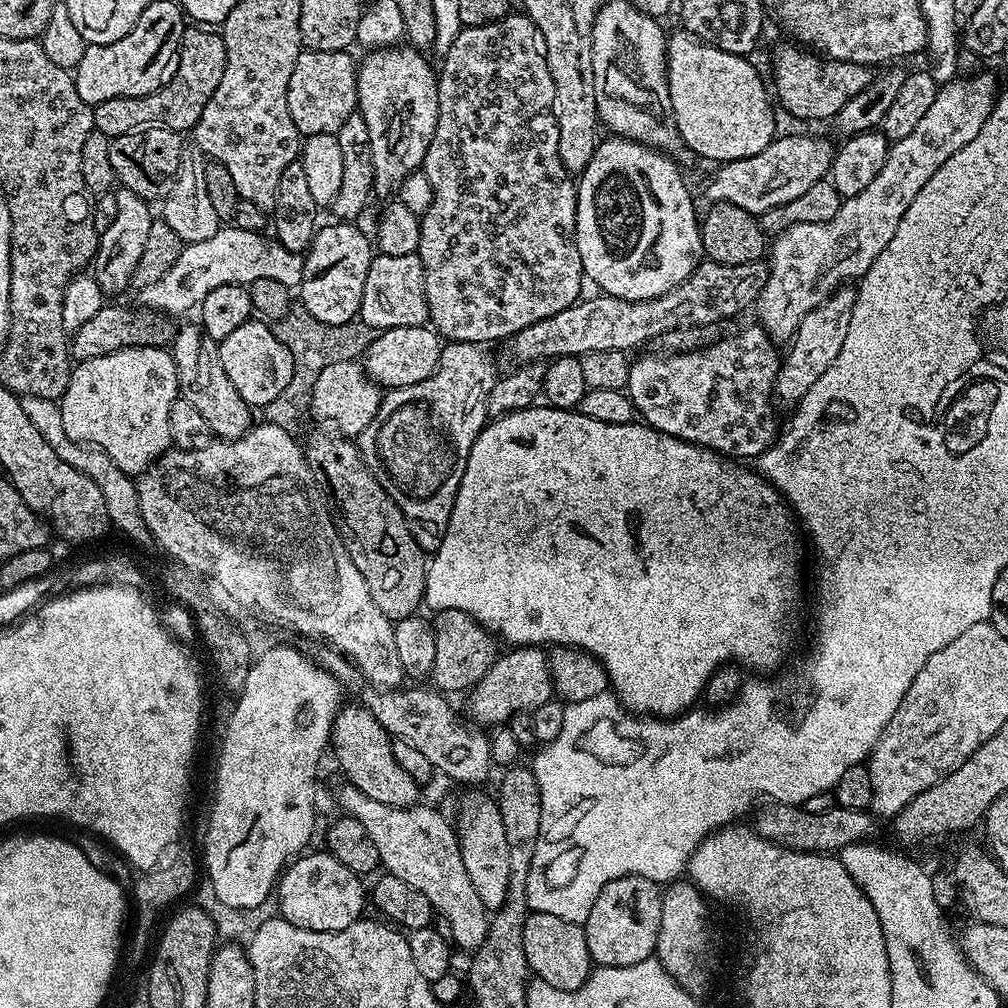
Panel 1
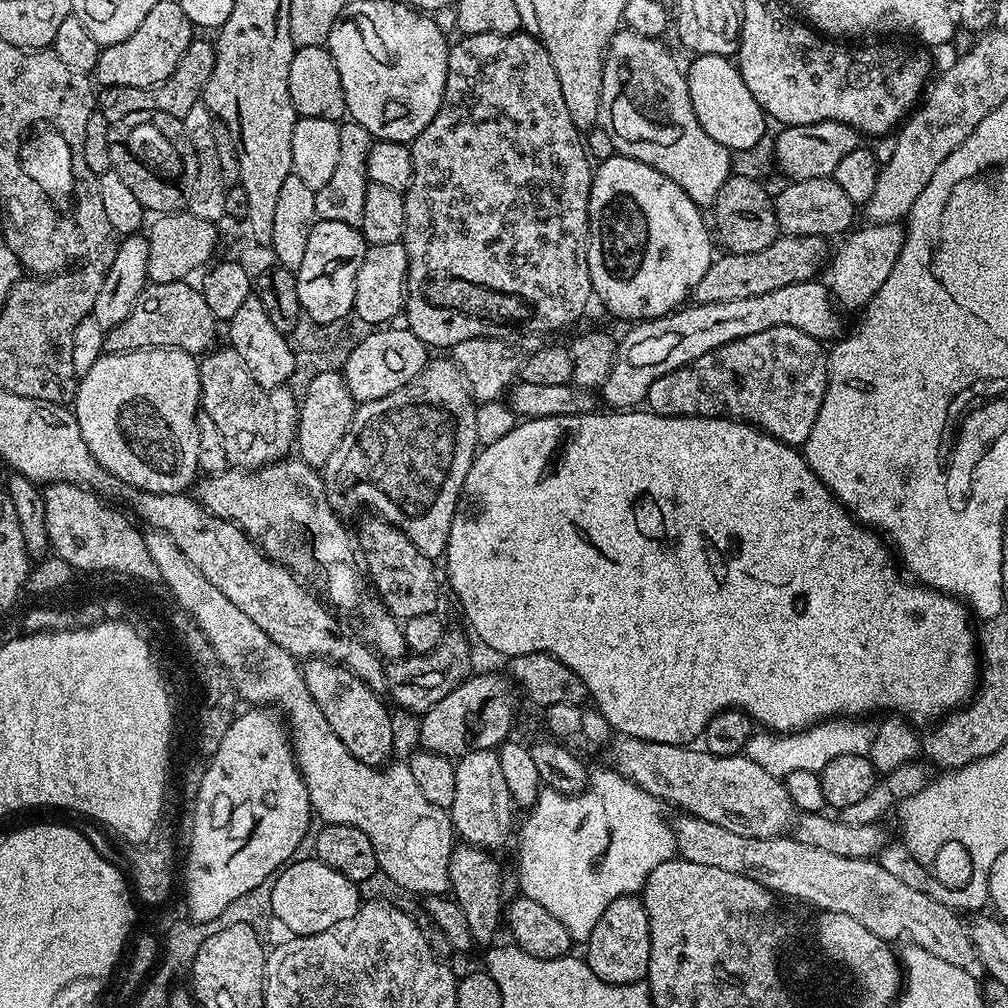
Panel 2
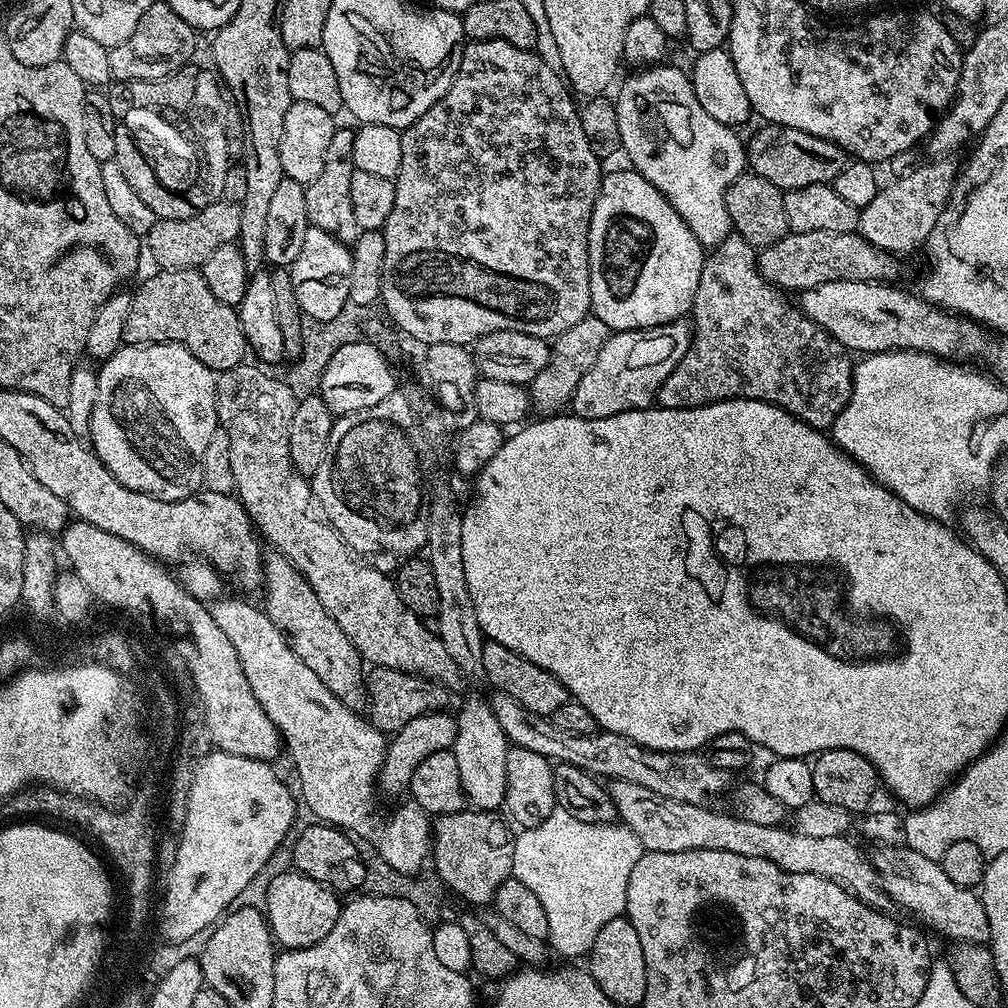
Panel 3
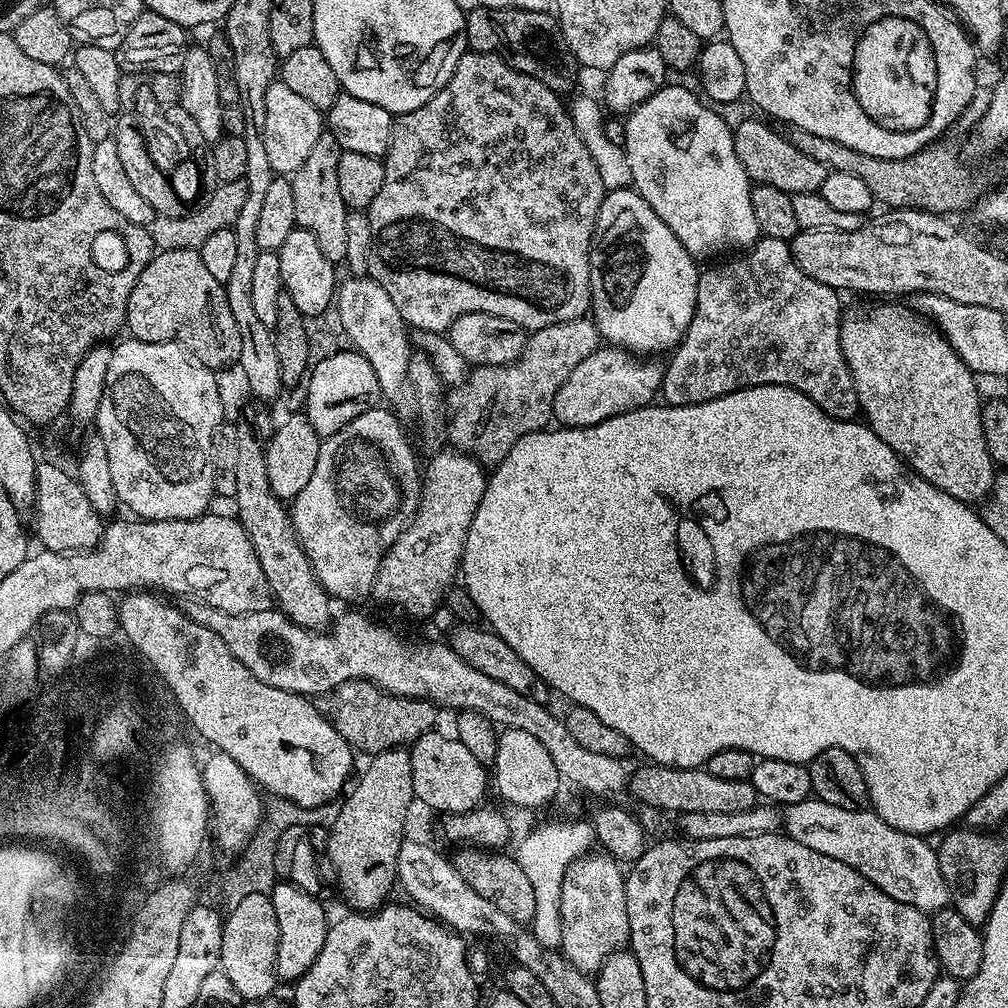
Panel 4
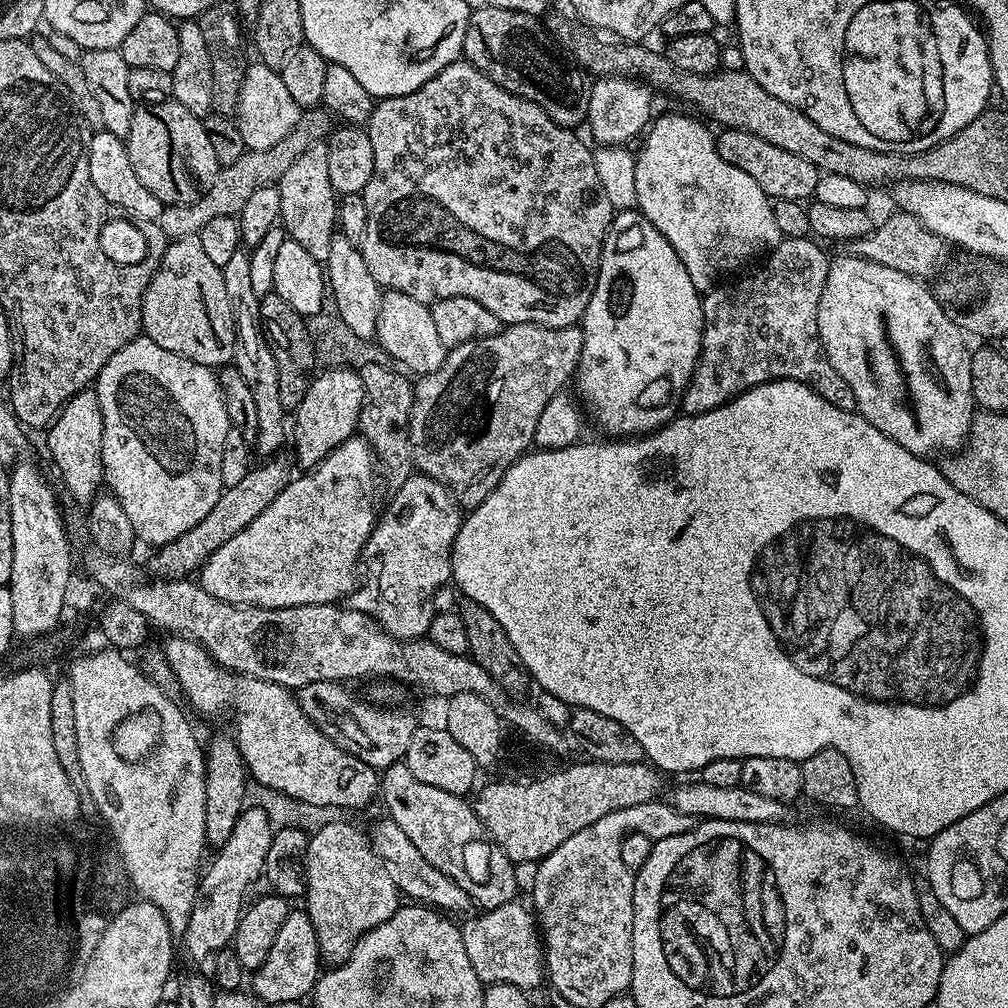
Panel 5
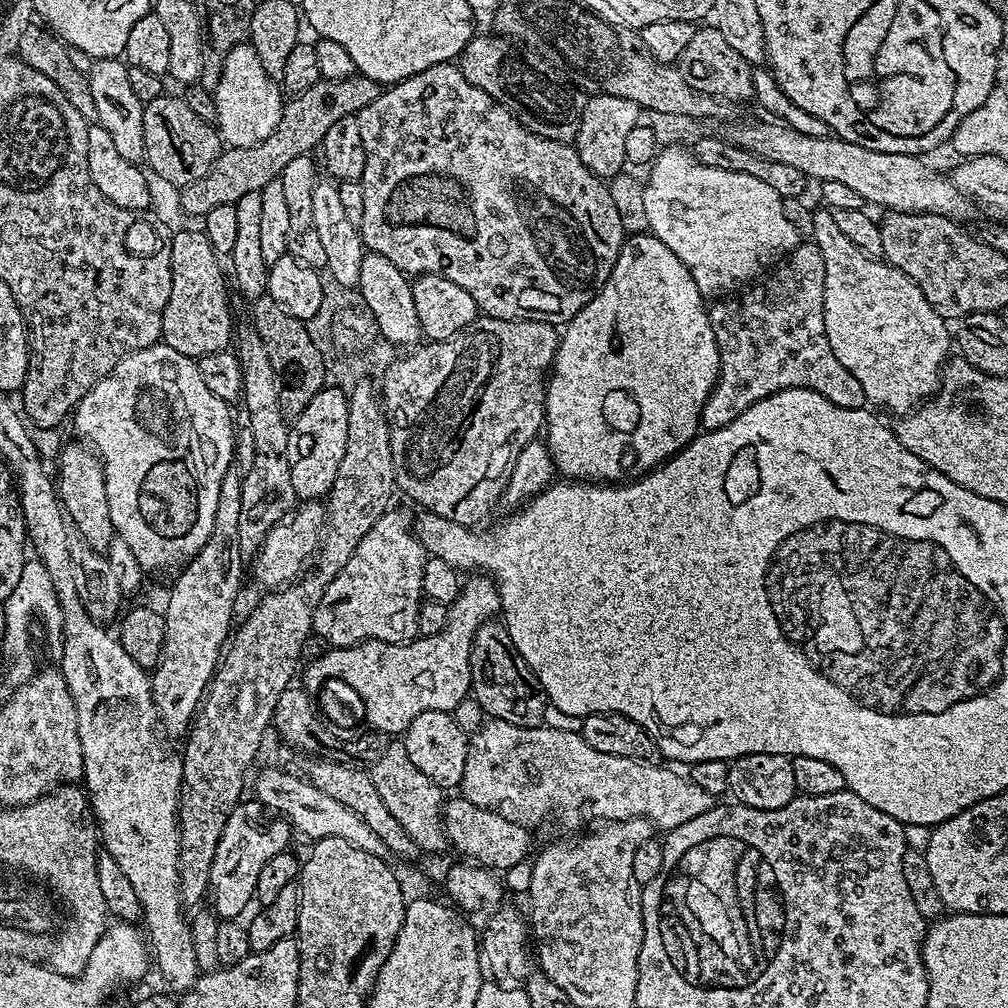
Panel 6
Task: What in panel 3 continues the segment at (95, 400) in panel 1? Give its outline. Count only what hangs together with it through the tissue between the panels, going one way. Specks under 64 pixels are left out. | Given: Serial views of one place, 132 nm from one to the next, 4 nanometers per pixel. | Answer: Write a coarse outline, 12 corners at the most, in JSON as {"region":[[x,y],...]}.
{"region":[[181,344],[103,361],[92,451],[130,490],[201,491],[216,378]]}

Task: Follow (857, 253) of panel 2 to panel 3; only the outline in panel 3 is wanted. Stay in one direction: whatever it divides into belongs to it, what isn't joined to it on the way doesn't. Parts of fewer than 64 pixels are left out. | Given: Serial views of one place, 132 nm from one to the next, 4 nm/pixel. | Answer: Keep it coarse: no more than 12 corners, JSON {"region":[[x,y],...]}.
{"region":[[951,155],[885,183],[859,235],[889,254],[923,249],[952,197]]}

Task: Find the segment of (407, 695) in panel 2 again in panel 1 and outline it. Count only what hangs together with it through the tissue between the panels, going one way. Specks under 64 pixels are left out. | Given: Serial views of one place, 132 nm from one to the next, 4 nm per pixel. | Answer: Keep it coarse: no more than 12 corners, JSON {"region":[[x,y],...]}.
{"region":[[462,610],[435,613],[430,680],[463,693],[498,657],[497,637]]}

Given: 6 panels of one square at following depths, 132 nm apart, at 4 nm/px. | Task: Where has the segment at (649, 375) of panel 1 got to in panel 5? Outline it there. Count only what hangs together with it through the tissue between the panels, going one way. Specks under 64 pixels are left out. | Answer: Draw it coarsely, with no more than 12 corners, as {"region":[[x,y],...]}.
{"region":[[781,239],[753,276],[703,293],[680,399],[706,414],[771,380],[838,410],[818,302],[830,256]]}

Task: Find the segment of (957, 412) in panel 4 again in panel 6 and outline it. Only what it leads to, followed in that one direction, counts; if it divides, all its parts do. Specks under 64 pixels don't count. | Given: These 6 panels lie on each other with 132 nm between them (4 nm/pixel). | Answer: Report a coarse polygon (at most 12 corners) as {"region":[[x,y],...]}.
{"region":[[813,211],[834,358],[869,405],[940,386],[949,325],[902,270]]}

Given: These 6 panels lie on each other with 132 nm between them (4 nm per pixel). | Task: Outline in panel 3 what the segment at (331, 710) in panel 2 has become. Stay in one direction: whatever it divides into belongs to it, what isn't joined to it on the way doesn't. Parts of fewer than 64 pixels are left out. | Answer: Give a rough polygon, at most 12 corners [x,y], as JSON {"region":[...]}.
{"region":[[264,556],[262,607],[345,706],[366,704],[366,664],[310,582]]}

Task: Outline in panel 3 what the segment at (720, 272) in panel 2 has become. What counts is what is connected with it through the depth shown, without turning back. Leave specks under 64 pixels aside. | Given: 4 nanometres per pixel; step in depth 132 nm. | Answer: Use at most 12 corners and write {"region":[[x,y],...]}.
{"region":[[789,231],[760,275],[803,290],[895,281],[895,255],[856,232]]}

